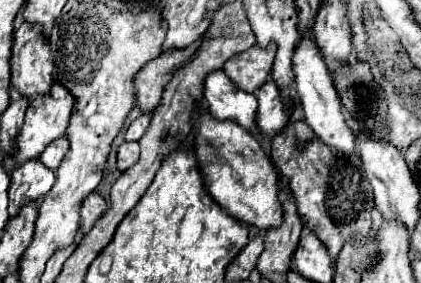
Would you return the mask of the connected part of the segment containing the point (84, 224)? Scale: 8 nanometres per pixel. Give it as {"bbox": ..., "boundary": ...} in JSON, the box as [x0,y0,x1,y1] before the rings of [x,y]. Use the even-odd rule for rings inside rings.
{"bbox":[81,192,107,232],"boundary":[[[91,192],[81,204],[81,230],[89,232],[105,210],[107,210],[107,202],[97,192]]]}

